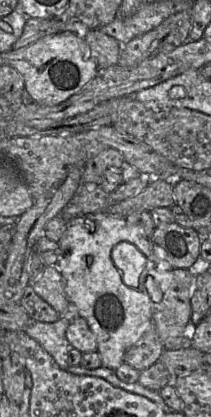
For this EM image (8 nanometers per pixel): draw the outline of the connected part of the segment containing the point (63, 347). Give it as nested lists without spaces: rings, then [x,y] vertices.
[[[61,316],[58,321],[46,323],[35,321],[27,327],[27,334],[35,339],[54,358],[62,370],[68,370],[70,343],[66,337],[66,330],[70,321]]]

